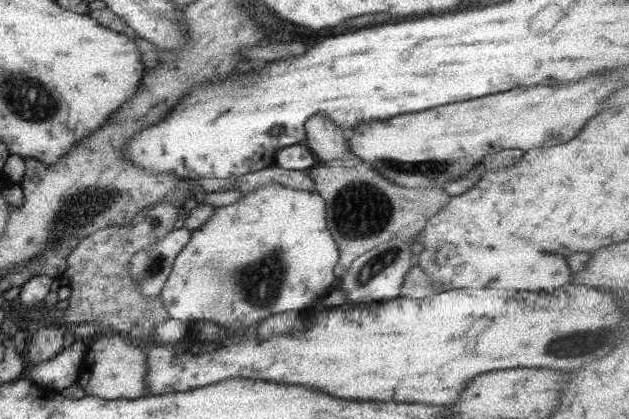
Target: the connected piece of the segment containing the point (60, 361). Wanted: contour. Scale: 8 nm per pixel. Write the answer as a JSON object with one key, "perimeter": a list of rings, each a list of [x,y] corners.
{"perimeter":[[[77,338],[52,359],[33,365],[30,370],[31,381],[54,392],[60,392],[64,387],[76,384],[85,356],[84,344]]]}

